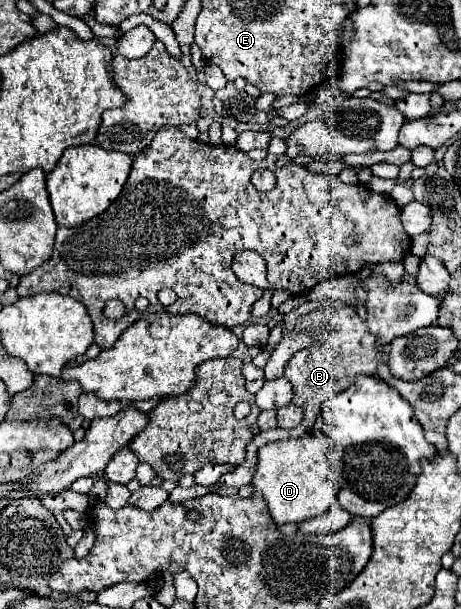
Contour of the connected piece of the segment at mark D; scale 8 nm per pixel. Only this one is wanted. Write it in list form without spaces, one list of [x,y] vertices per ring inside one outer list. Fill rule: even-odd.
[[[309,432],[301,438],[269,442],[259,448],[257,472],[253,476],[253,486],[263,494],[269,514],[277,526],[287,522],[303,522],[323,514],[337,500],[337,474],[333,472],[331,460],[327,458],[333,442],[317,432]]]

